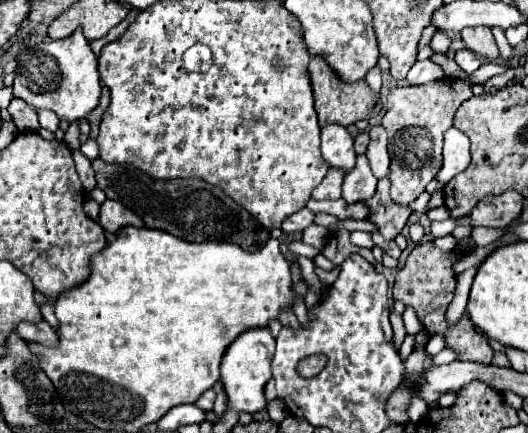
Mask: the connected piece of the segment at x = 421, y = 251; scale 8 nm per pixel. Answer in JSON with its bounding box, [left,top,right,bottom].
[392,241,480,337]

